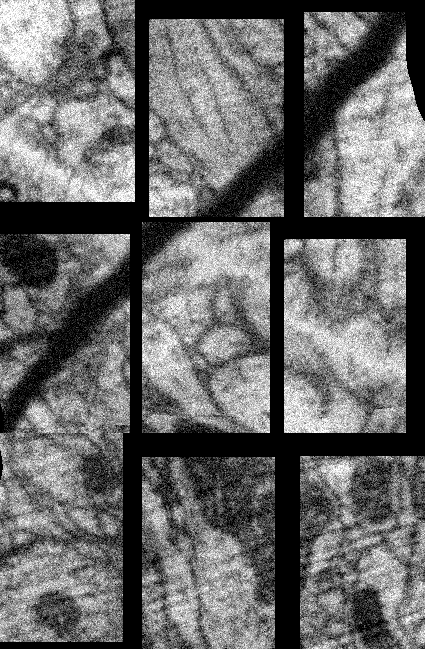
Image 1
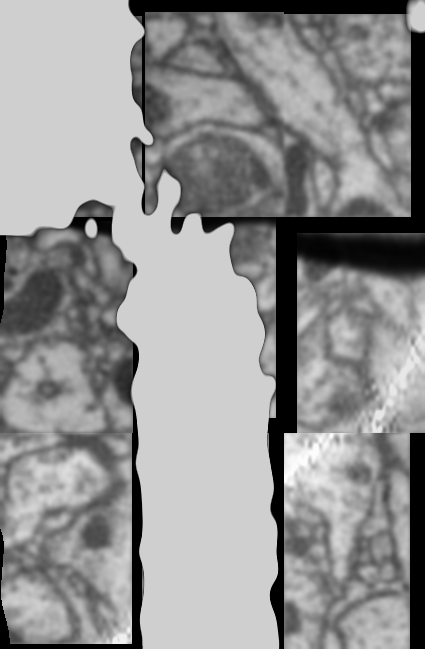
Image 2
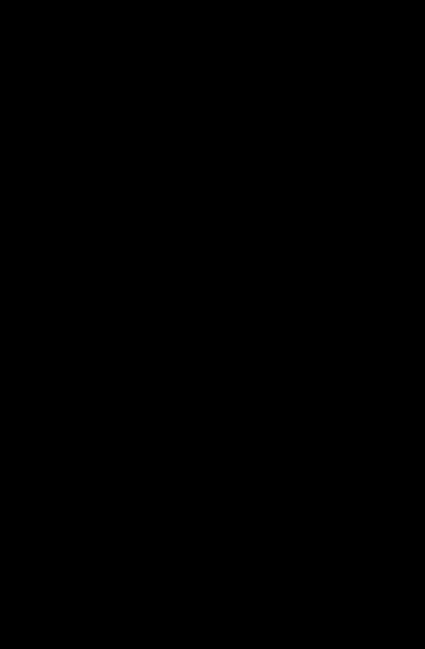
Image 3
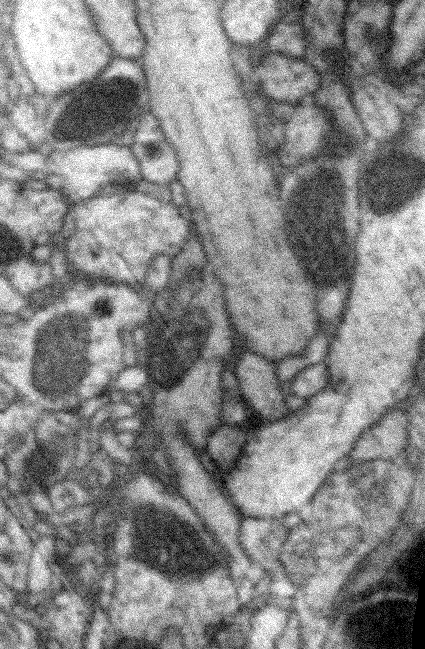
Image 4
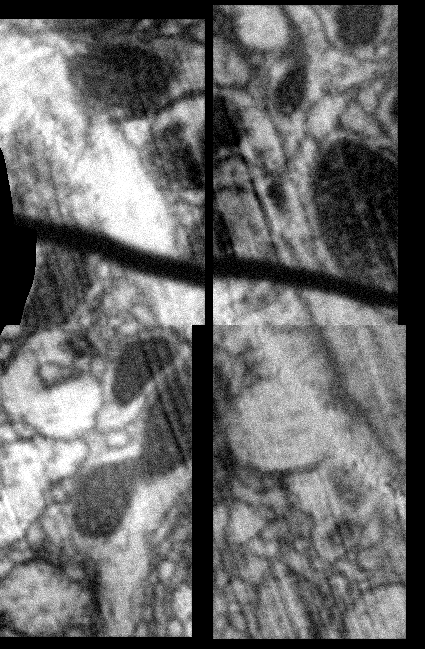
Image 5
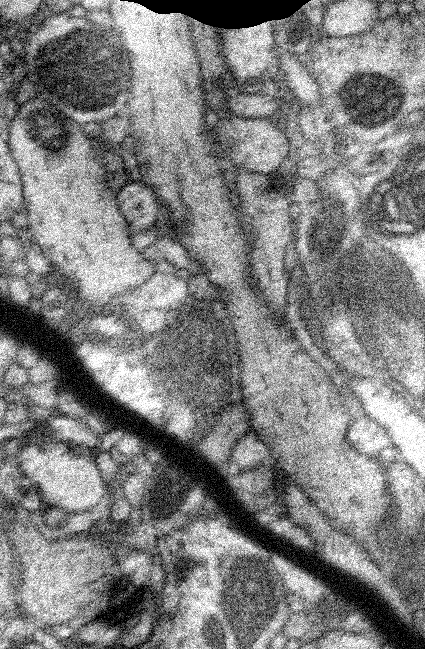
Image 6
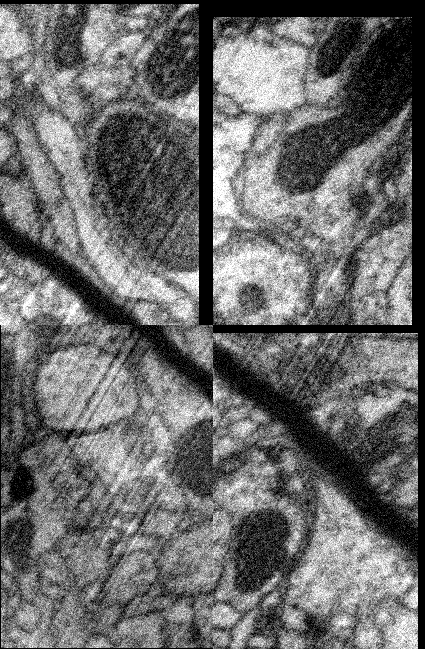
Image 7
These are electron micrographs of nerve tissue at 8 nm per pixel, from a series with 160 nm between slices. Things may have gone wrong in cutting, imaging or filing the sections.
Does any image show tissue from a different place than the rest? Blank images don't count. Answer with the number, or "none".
none

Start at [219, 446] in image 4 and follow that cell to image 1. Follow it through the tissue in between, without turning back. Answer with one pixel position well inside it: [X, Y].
[224, 342]

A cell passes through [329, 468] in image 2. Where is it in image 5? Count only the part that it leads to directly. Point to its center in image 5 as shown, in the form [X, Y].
[339, 491]

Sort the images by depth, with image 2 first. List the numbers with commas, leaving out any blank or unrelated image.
2, 5, 7, 6, 1, 4

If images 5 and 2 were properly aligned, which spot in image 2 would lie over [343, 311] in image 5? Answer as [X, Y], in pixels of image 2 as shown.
[380, 338]

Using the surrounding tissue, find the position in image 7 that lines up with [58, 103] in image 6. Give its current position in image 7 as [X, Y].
[239, 339]

